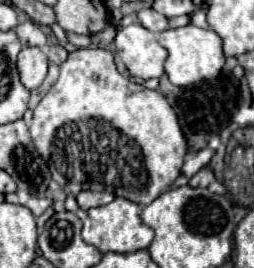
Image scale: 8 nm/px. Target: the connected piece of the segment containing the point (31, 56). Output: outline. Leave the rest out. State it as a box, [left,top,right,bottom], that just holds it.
[18,47,48,89]

